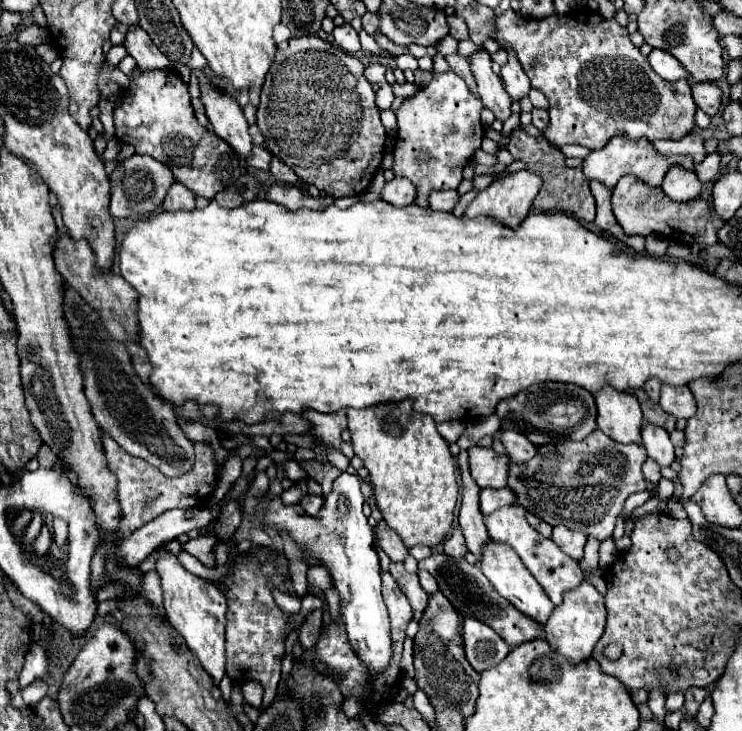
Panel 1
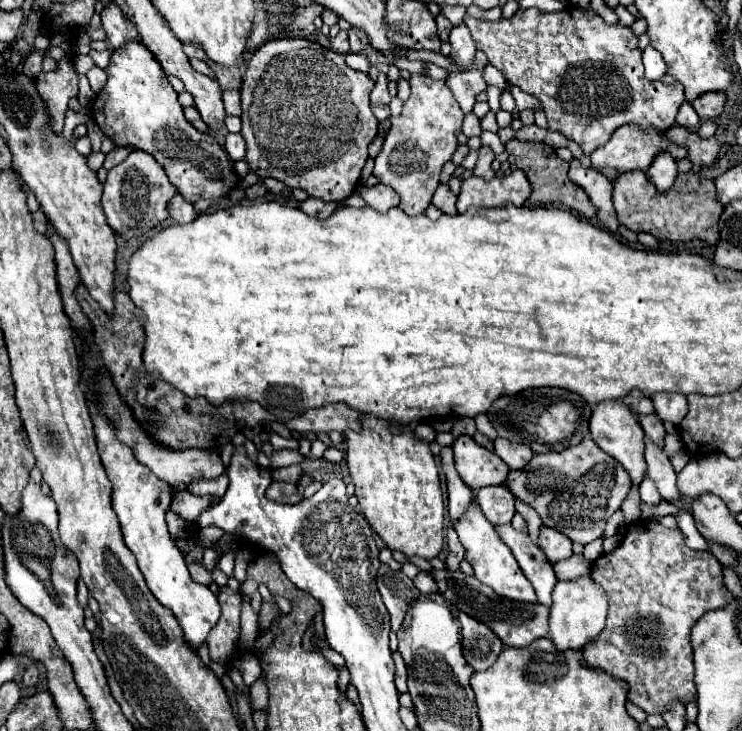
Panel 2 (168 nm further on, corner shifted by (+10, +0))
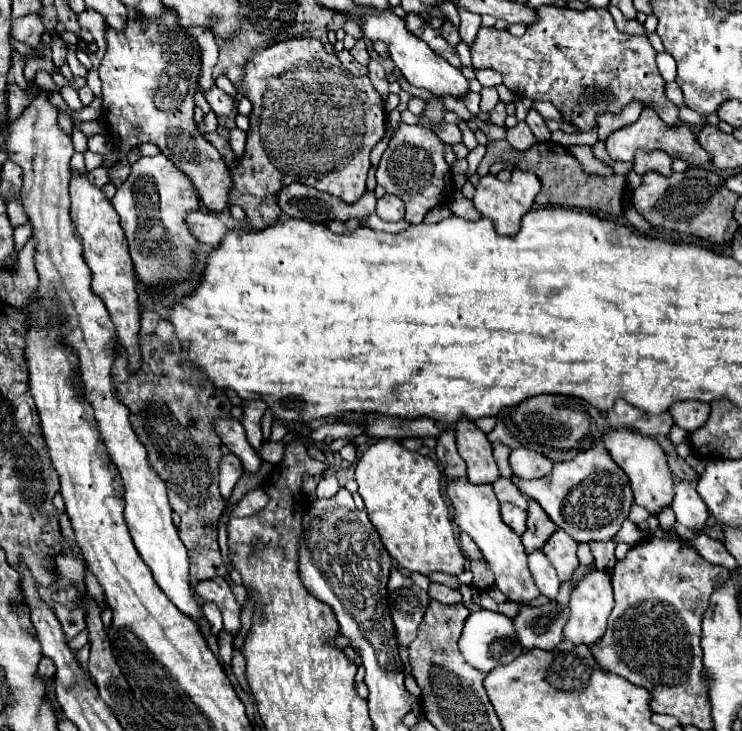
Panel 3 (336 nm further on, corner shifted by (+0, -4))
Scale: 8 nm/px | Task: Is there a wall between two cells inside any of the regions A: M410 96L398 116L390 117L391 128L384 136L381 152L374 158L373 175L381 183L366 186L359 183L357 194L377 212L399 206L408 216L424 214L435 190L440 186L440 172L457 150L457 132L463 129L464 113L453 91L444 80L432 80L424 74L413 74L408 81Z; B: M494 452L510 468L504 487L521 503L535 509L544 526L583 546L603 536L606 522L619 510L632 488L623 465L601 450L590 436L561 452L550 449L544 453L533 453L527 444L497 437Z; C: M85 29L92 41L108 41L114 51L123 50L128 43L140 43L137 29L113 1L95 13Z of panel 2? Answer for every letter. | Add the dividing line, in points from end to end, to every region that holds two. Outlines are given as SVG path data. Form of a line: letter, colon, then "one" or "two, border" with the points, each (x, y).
A: two, border (381, 183), (388, 185), (399, 196), (398, 205)
B: two, border (534, 453), (522, 468), (510, 469)
C: two, border (99, 11), (101, 27), (105, 32), (106, 40)

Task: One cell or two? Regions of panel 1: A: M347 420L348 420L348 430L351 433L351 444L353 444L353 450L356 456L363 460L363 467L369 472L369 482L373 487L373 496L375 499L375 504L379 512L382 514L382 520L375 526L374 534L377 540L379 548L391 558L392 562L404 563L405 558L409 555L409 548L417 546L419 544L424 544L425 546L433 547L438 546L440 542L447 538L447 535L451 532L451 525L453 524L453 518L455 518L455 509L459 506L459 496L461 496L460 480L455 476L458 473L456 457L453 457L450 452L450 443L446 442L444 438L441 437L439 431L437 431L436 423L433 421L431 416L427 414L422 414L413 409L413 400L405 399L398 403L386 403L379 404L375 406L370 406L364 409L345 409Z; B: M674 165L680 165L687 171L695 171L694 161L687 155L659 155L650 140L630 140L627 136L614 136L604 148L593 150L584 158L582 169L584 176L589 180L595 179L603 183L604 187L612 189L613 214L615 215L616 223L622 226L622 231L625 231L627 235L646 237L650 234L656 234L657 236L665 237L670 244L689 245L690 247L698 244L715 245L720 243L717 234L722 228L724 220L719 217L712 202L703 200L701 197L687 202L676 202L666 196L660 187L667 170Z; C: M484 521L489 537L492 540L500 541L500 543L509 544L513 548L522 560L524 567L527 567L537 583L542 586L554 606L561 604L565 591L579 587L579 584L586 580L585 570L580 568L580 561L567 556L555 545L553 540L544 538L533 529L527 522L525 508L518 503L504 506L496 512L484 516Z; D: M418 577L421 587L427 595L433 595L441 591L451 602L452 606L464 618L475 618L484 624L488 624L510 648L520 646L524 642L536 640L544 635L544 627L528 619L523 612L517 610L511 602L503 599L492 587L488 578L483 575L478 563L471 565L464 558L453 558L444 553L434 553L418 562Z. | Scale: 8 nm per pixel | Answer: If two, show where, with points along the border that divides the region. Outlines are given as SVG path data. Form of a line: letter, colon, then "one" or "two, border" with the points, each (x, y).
A: two, border (382, 520), (396, 534), (408, 548)
B: two, border (659, 187), (645, 183), (632, 174), (626, 174), (612, 188)
C: one
D: two, border (418, 569), (426, 569), (432, 575), (439, 590)

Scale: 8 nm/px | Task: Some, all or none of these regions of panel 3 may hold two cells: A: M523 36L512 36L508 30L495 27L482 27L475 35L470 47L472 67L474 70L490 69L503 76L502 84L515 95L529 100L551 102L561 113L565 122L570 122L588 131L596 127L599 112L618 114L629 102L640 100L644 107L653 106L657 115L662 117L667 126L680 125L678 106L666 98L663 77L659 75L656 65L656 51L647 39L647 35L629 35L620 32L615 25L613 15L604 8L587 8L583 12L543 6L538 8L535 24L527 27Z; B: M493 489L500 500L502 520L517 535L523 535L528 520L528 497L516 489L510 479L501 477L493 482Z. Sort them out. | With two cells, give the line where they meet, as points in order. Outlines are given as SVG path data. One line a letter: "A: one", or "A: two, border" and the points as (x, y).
A: one
B: two, border (500, 503), (508, 501), (526, 511)

